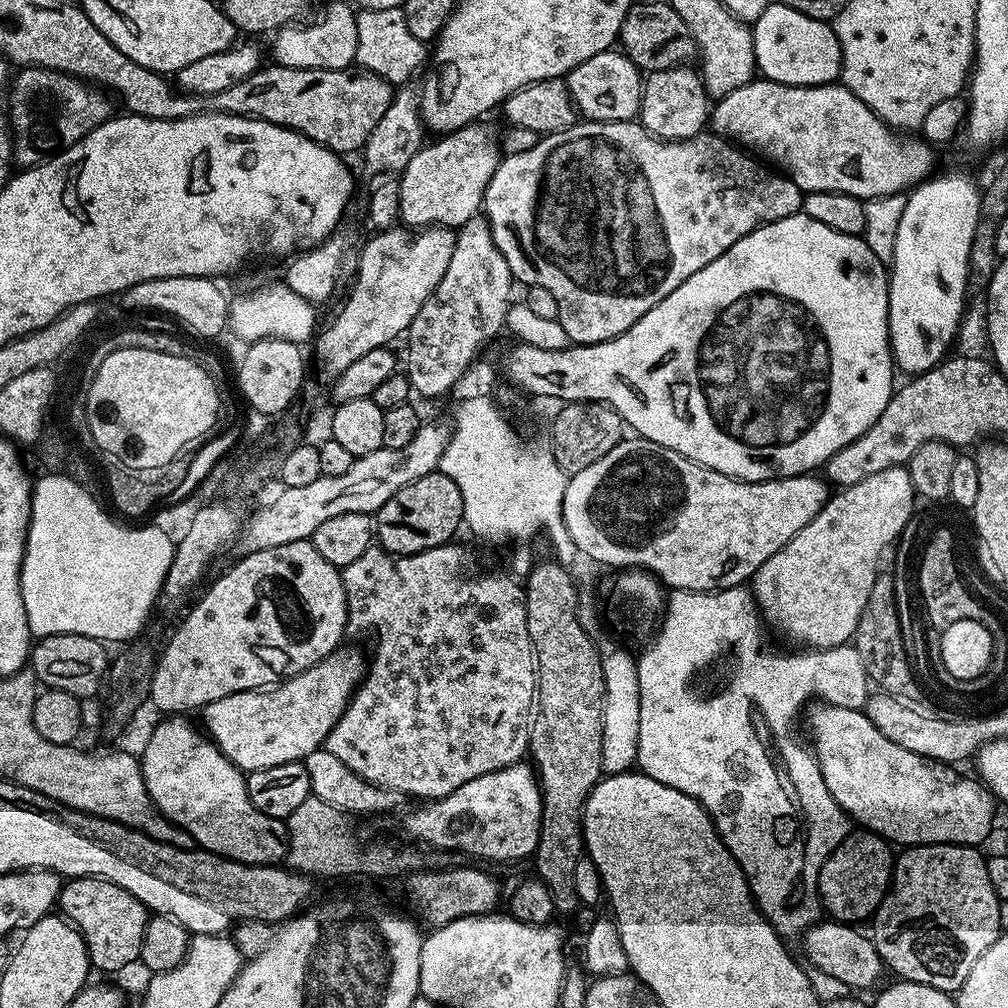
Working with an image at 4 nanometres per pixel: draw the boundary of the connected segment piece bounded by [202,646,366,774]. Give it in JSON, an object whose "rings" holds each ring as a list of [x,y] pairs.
{"rings":[[[341,646],[302,674],[267,690],[239,692],[210,702],[202,709],[203,731],[244,774],[303,762],[323,745],[365,675],[365,653],[363,656],[356,648]]]}

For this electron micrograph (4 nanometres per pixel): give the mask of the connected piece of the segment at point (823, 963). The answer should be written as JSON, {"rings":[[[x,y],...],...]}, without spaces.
{"rings":[[[831,918],[821,919],[803,933],[805,956],[803,959],[805,961],[808,959],[815,971],[842,982],[845,989],[872,987],[875,989],[881,983],[880,975],[885,975],[886,972],[884,961],[876,953],[876,947],[873,946],[871,939],[865,933],[863,936],[856,928],[859,927],[848,922]]]}

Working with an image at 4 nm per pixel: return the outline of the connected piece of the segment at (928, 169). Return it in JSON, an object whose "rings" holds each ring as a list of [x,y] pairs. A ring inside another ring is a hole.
{"rings":[[[753,78],[746,86],[738,86],[738,90],[715,101],[710,112],[710,128],[715,135],[731,138],[749,153],[775,166],[783,175],[789,176],[805,194],[841,192],[865,201],[894,192],[907,193],[929,179],[934,172],[932,167],[936,164],[931,143],[920,138],[915,140],[912,137],[915,135],[901,134],[889,128],[840,82],[786,85],[765,78]]]}

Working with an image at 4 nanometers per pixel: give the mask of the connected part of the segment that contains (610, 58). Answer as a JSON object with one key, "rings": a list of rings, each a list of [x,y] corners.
{"rings":[[[609,50],[586,58],[566,77],[568,95],[576,105],[577,113],[585,121],[593,120],[630,120],[635,121],[640,115],[640,89],[642,72],[629,56],[620,50]]]}

